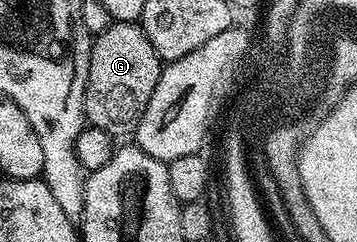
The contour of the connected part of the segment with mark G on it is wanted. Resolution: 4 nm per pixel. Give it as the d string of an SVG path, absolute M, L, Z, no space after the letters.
M114 21L107 27L107 31L92 38L89 47L89 70L85 88L86 122L94 129L107 131L115 139L121 139L124 133L132 134L147 103L151 103L151 95L155 92L155 83L159 83L162 68L160 55L155 51L155 47L151 47L151 39L147 39L137 21Z

